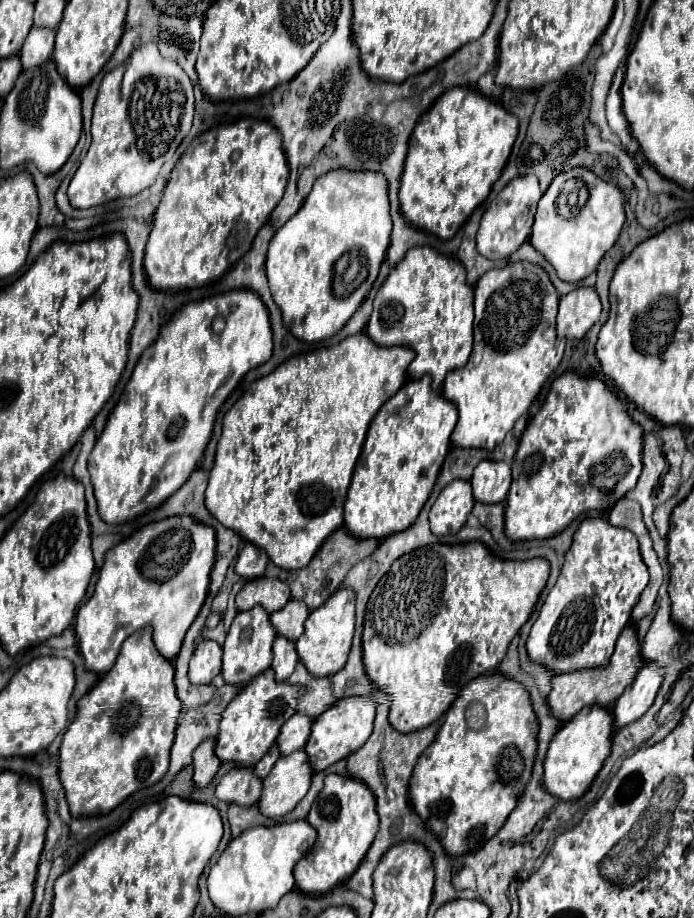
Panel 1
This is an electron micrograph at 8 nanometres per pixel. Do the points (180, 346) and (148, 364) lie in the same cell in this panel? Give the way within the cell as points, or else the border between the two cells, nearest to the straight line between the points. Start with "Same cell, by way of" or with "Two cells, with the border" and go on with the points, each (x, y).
Same cell, by way of (161, 350)

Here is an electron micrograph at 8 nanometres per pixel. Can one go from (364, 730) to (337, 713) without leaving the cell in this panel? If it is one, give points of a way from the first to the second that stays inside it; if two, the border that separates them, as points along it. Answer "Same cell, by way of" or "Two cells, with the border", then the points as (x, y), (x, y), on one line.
Same cell, by way of (348, 719)

